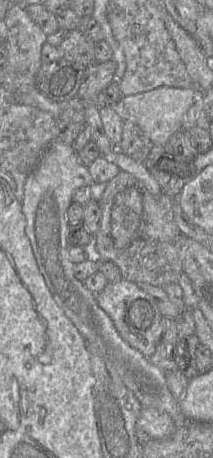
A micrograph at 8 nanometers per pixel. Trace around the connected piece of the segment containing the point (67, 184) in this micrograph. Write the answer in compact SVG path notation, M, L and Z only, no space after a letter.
M60 140L51 143L37 167L27 176L21 205L26 219L25 233L30 241L39 271L55 302L83 336L90 359L92 355L98 355L109 361L142 407L162 410L171 417L176 427L183 425L190 420L183 415L179 402L170 392L167 386L167 374L122 339L111 318L98 305L96 295L74 275L75 264L68 253L67 210L72 203L73 193L93 183L88 168L80 162L78 153L72 145Z

